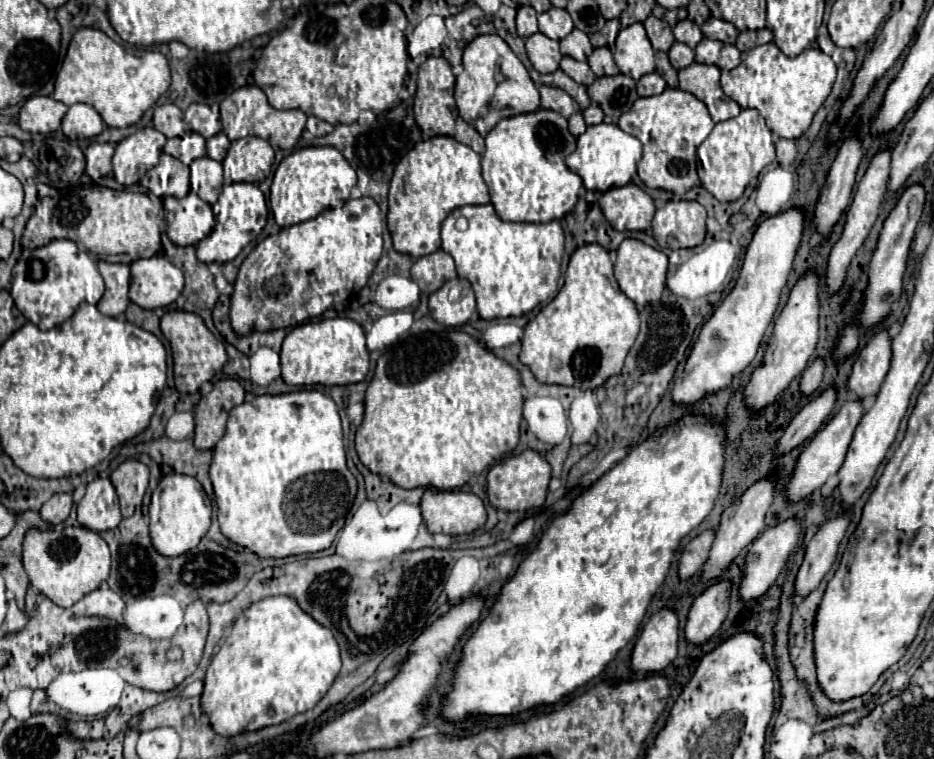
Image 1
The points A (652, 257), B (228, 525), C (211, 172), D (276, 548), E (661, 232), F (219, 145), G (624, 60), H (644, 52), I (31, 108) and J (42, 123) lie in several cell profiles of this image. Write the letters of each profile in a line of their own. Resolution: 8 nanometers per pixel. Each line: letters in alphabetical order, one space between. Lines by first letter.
A
B D
C
E
F
G H
I J

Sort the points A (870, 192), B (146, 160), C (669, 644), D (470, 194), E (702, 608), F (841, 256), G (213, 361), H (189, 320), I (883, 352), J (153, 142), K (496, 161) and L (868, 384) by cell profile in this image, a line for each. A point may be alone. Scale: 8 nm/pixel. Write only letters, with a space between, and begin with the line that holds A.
A F
B J
C
D
E
G H
I L
K

